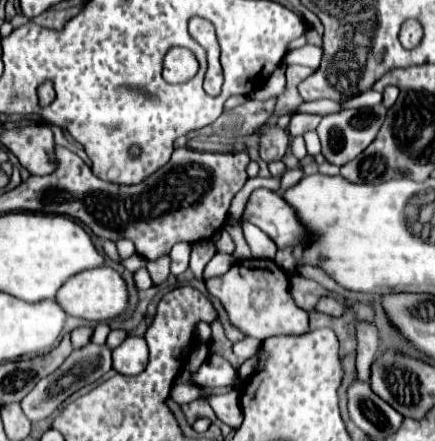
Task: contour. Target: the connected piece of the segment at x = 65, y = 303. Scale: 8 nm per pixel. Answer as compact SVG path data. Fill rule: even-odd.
M99 265L97 269L87 269L87 271L81 271L81 273L75 273L73 277L69 277L69 281L65 281L65 285L61 285L61 289L57 291L55 301L71 317L103 323L103 321L113 319L125 311L127 285L115 269L111 269L107 265Z

